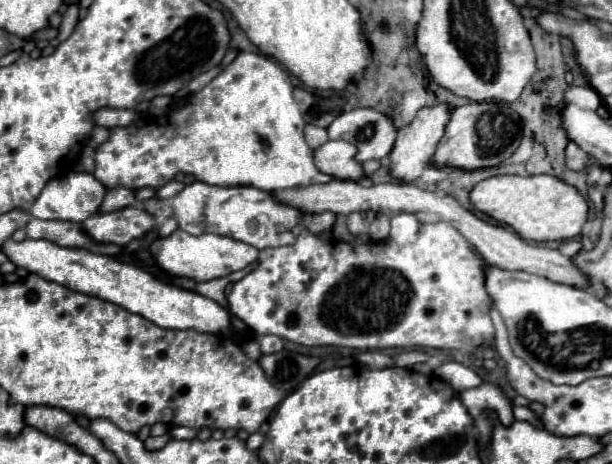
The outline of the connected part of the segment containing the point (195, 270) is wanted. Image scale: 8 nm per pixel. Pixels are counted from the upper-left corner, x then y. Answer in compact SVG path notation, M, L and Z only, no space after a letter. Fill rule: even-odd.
M175 230L169 238L163 240L155 240L149 246L149 252L153 254L155 262L159 264L161 270L165 270L171 276L185 276L185 278L193 278L197 282L205 282L205 280L213 280L213 278L221 278L227 276L231 272L239 272L245 266L253 264L259 256L259 250L233 240L233 238L225 238L219 234L201 234L201 236L191 236L183 230Z

